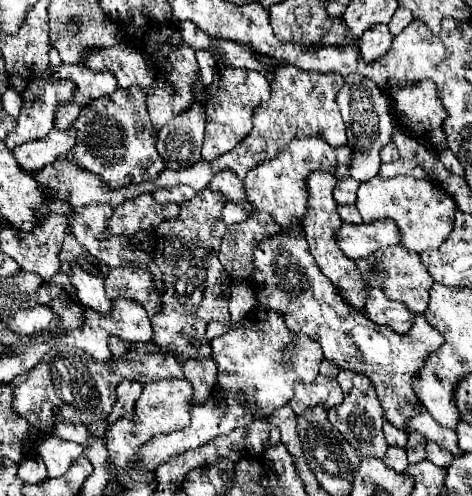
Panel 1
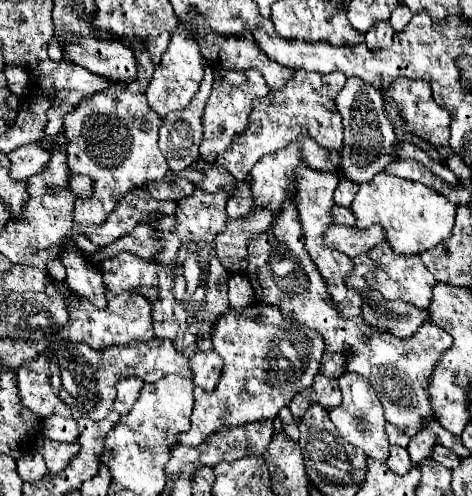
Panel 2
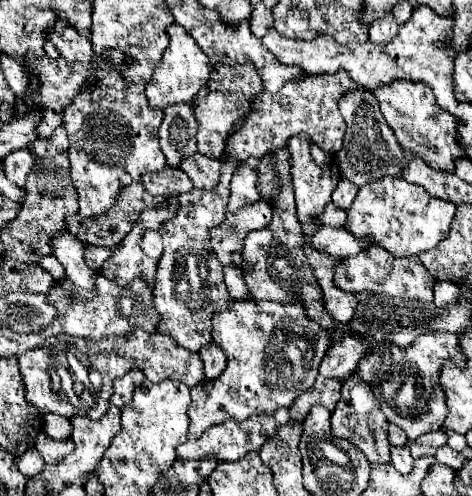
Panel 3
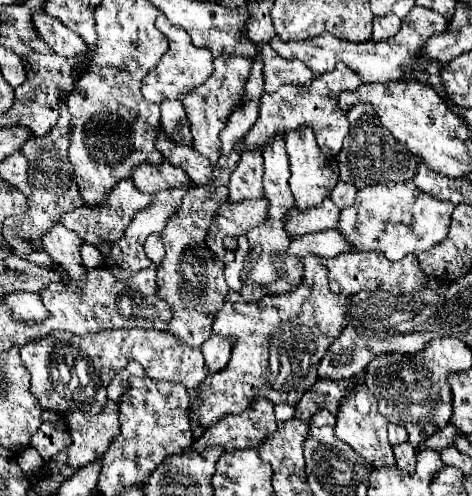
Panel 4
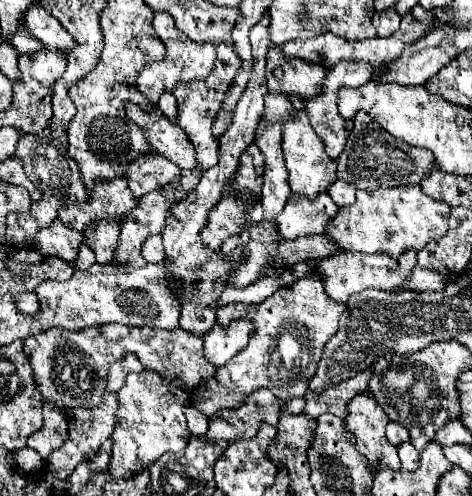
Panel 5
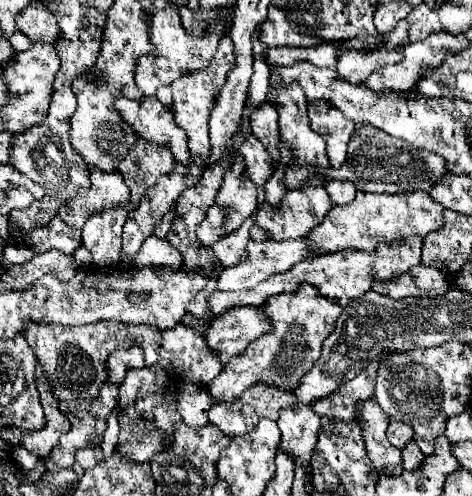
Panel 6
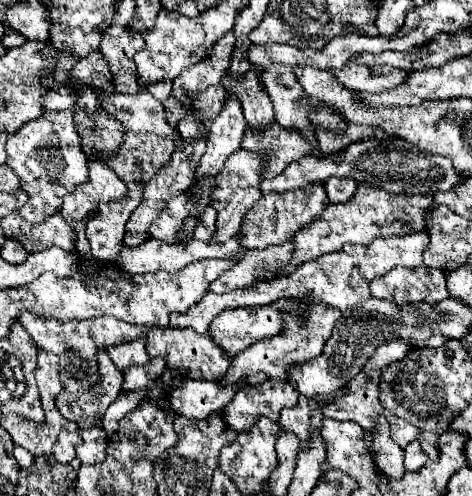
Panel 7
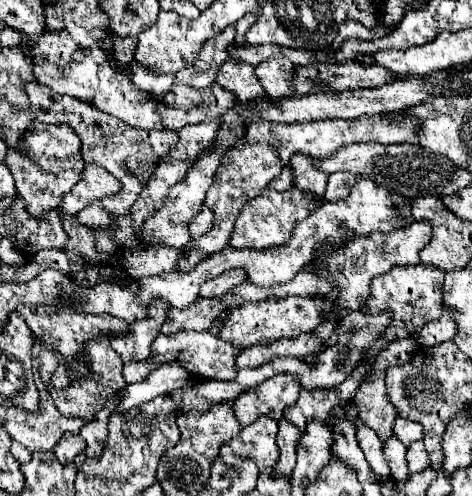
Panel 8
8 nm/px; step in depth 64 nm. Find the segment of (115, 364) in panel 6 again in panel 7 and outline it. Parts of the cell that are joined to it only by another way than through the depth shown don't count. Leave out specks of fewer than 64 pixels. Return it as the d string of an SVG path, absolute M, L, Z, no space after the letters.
M134 340L130 344L122 344L122 346L114 346L108 348L108 354L112 358L112 362L116 364L116 368L124 374L126 368L136 366L136 364L146 364L148 362L148 354L144 348L144 340Z

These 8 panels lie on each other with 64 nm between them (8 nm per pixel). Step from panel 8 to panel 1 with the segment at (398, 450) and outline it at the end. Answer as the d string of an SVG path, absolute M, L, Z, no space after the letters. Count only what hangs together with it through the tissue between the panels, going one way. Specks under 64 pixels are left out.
M340 370L336 376L342 392L344 392L344 402L340 406L334 406L328 410L328 420L332 426L336 426L340 430L340 434L344 436L344 440L348 444L352 444L360 456L374 456L374 458L382 458L386 454L386 440L382 434L382 422L384 422L384 412L380 406L380 400L372 388L372 382L366 376L348 372L348 370Z

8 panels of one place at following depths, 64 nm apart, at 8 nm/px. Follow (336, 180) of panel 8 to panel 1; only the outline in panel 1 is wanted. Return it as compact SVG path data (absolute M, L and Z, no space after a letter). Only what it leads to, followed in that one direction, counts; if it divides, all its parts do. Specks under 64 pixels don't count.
M338 180L334 188L334 198L338 204L356 204L356 192L358 192L360 182L358 180Z

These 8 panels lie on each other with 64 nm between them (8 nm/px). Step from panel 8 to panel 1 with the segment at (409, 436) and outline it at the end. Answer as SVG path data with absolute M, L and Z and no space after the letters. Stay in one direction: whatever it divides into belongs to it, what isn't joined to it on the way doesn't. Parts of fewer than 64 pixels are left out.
M388 420L384 422L384 436L390 446L398 446L398 448L404 448L406 440L408 440L408 434L404 430L398 430L396 426L388 424Z

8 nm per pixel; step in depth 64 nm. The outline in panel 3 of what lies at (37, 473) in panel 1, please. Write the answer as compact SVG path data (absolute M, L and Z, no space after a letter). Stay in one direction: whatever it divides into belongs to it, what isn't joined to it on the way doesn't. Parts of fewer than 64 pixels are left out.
M30 448L28 452L24 452L24 456L18 458L18 468L26 478L34 478L44 470L44 460L34 448Z

